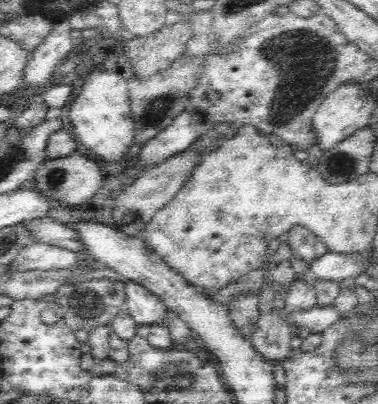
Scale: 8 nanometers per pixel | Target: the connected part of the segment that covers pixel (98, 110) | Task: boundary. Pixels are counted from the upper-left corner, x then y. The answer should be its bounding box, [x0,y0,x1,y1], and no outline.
[69,71,136,161]

